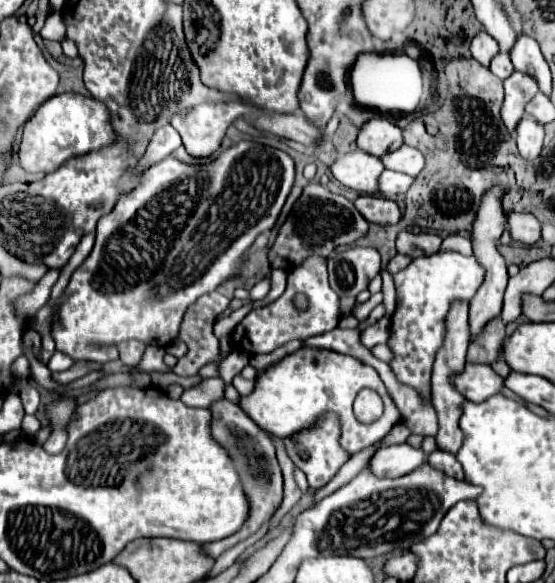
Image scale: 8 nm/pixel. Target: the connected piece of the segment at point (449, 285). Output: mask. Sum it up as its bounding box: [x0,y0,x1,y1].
[388,251,484,403]

